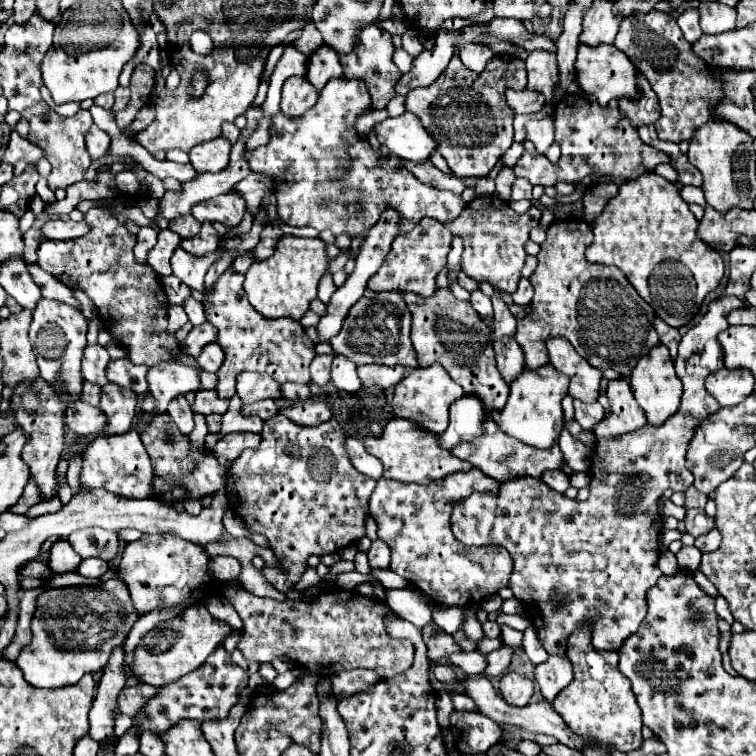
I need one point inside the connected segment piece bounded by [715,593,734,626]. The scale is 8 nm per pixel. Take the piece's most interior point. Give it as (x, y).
(721, 606)

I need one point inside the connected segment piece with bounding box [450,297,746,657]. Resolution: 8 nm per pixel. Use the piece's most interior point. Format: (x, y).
(572, 565)

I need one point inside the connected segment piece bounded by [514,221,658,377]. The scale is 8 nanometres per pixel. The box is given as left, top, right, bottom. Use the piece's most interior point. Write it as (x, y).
(595, 307)

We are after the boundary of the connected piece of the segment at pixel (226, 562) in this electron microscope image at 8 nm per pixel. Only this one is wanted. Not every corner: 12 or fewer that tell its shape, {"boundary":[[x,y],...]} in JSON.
{"boundary":[[216,556],[209,573],[220,581],[235,580],[240,573],[236,559]]}

